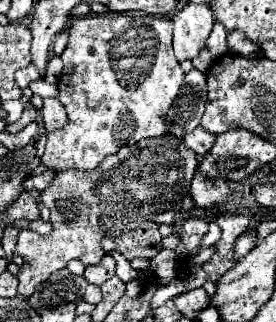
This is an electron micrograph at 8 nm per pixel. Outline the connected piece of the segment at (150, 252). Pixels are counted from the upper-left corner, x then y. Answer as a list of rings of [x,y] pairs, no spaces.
[[[144,221],[138,229],[124,233],[120,237],[108,237],[104,239],[104,251],[118,251],[128,261],[134,257],[142,259],[154,259],[156,253],[162,249],[162,237],[158,233],[158,225],[152,221]]]

